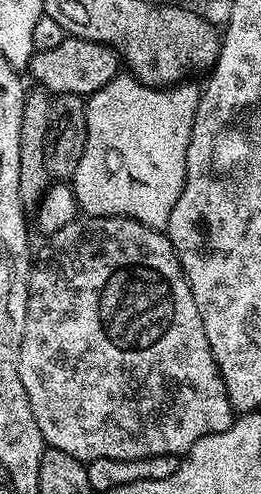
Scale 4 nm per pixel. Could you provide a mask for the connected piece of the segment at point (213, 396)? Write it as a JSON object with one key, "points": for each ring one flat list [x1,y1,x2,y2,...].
{"points":[[86,215,76,216,74,221,65,223,65,227,58,229,56,233,46,238,43,250,36,252,31,267,31,278,29,279,29,311,25,315,25,335,21,339,21,359,19,370,21,371,21,383,25,383,25,395,29,395,29,407,33,407,33,419,37,419,37,427,41,427,44,446,65,451,65,455,73,455,78,461,84,463,93,459,145,459,153,455,182,455,197,443,205,435,213,435,225,431,236,420,236,410,231,407,231,400,225,391,223,376,219,373,217,363,213,359,213,351,209,347,209,338,205,336,205,323,201,323,201,311,197,311,197,303,193,303,193,291,189,287,187,277,183,273,183,264,177,259,175,248,166,232,150,229,145,223,134,221,131,217,88,217]]}

